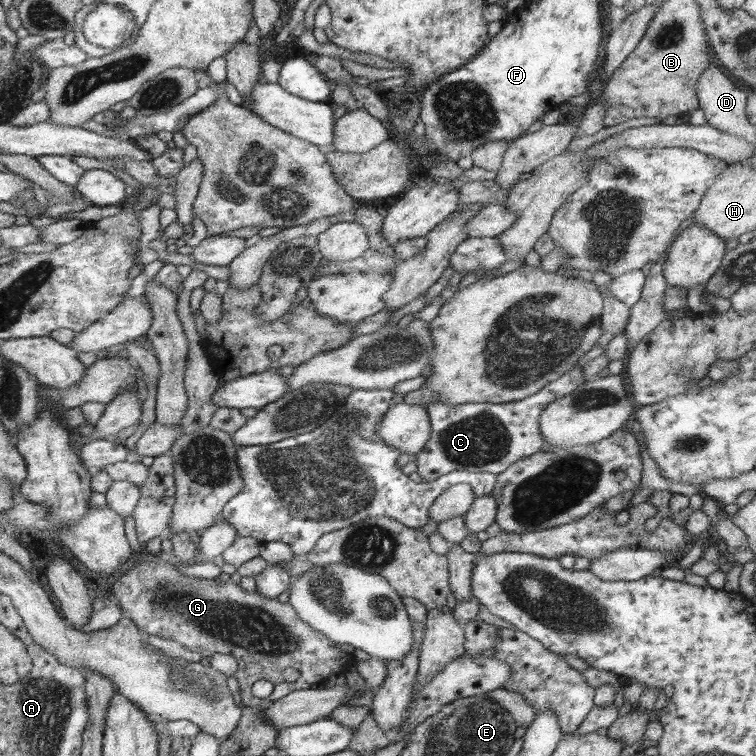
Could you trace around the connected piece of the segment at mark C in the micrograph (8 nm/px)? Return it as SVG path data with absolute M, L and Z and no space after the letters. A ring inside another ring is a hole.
M583 366L574 367L554 382L550 381L536 395L524 400L503 404L489 401L462 405L446 405L436 401L428 405L431 437L417 454L415 463L418 474L428 482L454 470L500 475L518 460L548 448L539 425L539 416L548 404L576 392L585 382Z

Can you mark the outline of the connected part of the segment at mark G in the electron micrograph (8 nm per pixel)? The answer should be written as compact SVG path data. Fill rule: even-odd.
M159 556L137 561L112 585L112 592L111 598L118 599L125 616L149 635L177 640L194 652L206 649L234 656L239 666L235 677L240 684L241 700L250 708L278 700L296 689L332 681L334 670L341 674L352 660L348 652L334 646L323 632L304 621L290 603L262 596L257 590L246 592L230 579L219 582L186 577ZM249 662L257 662L262 667L259 677L275 685L269 697L259 699L252 695L256 678L245 671ZM286 668L300 672L295 685L285 685L282 674Z

